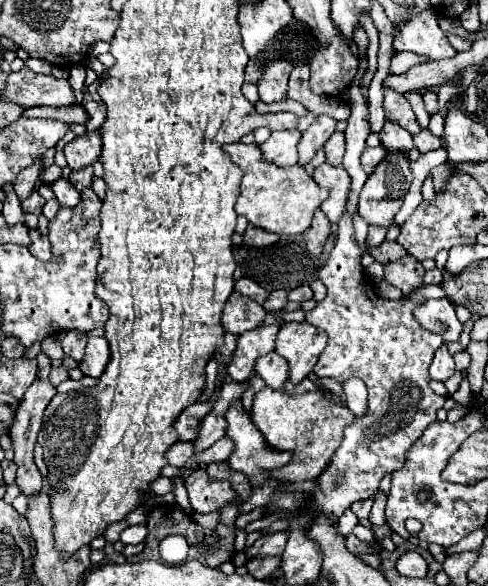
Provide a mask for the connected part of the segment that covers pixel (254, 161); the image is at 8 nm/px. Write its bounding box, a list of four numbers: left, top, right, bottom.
[223,141,329,235]

